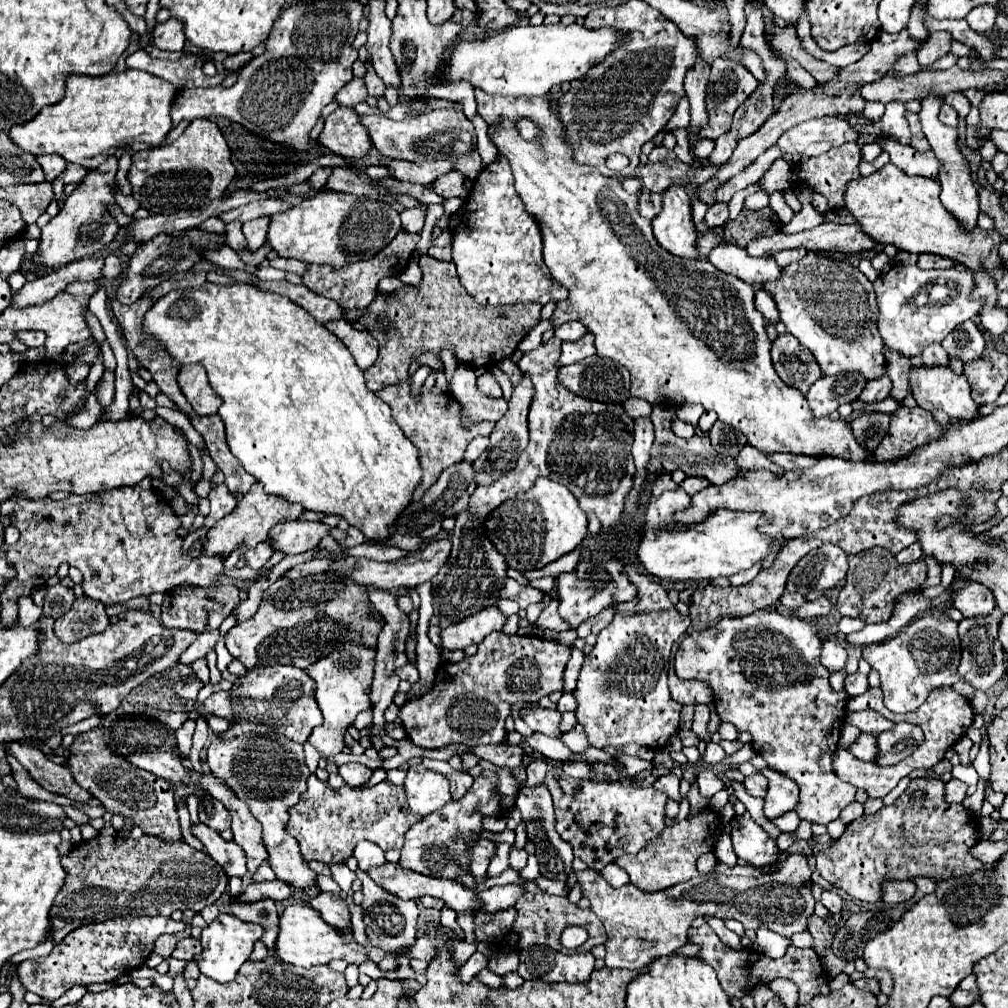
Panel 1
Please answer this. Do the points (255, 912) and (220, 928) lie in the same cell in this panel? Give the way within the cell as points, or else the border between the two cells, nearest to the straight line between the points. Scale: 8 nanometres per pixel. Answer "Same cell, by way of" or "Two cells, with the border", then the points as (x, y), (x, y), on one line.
Two cells, with the border (231, 913), (235, 917), (241, 919), (241, 921), (250, 922), (250, 924), (261, 924), (262, 928), (265, 928), (264, 936), (261, 937), (261, 940)

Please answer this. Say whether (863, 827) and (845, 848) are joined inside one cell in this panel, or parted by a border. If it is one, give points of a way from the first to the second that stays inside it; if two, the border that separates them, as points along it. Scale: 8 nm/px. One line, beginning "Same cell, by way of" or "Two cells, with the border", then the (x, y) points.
Same cell, by way of (853, 846), (848, 850)

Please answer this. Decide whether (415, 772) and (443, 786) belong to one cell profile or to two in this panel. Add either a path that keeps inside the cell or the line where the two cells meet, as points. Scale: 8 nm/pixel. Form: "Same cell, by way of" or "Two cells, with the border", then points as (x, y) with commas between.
Same cell, by way of (422, 789)

